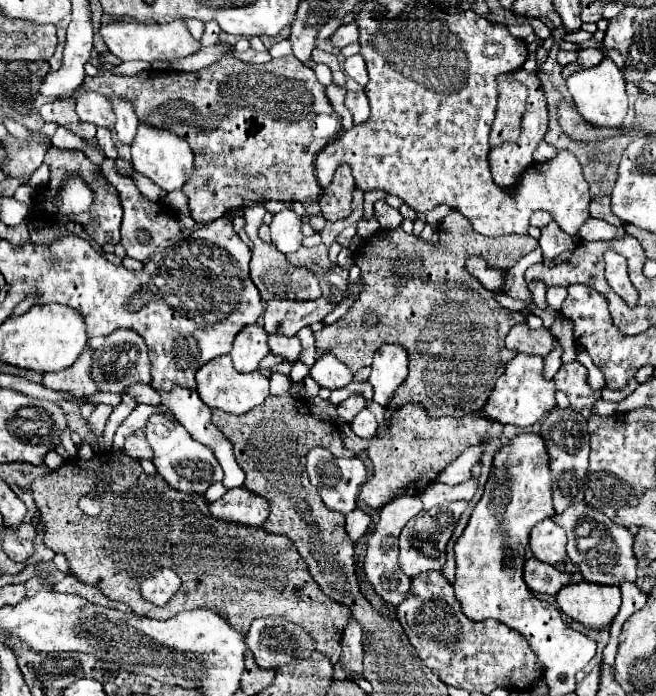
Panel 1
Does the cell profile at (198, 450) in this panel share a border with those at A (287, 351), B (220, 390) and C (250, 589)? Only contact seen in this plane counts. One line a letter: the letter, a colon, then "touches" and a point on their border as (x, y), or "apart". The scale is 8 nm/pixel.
A: apart
B: apart
C: touches (176, 488)

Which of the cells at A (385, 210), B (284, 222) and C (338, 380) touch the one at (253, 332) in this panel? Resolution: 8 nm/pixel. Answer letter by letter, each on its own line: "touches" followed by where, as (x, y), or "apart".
A: apart
B: apart
C: apart

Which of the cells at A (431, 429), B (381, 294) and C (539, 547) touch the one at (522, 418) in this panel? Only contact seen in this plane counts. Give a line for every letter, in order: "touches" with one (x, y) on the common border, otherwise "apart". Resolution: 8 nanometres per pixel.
A: touches (487, 417)
B: touches (495, 382)
C: apart

